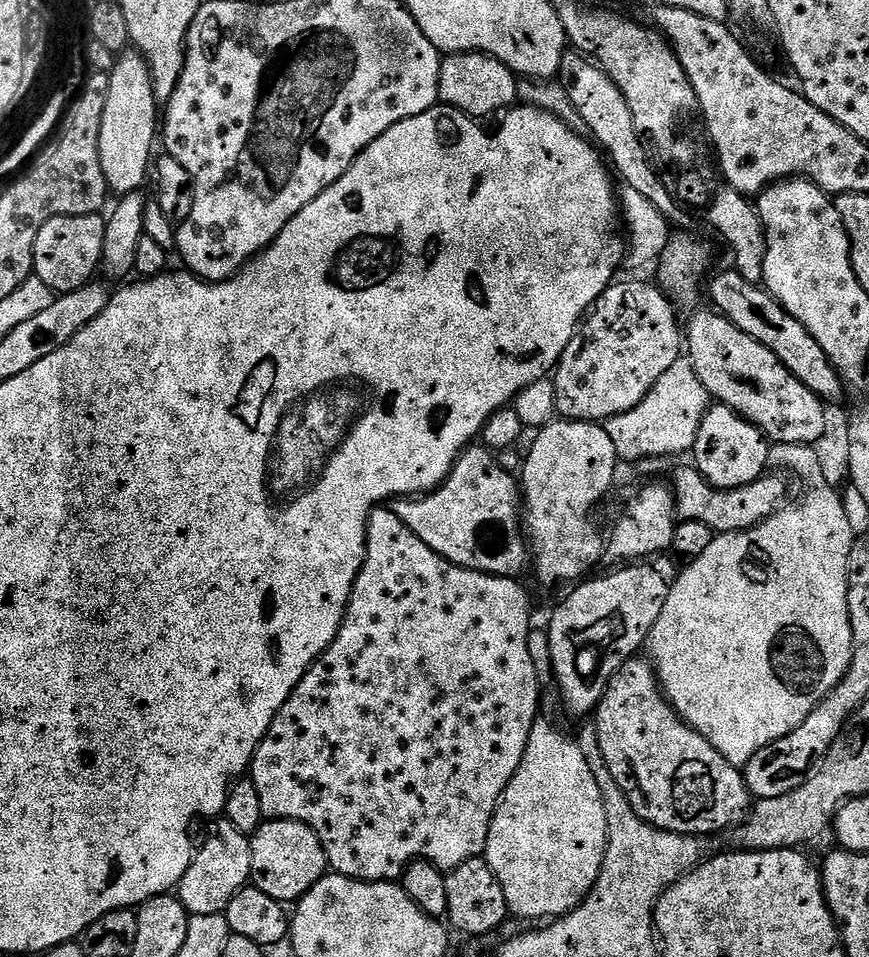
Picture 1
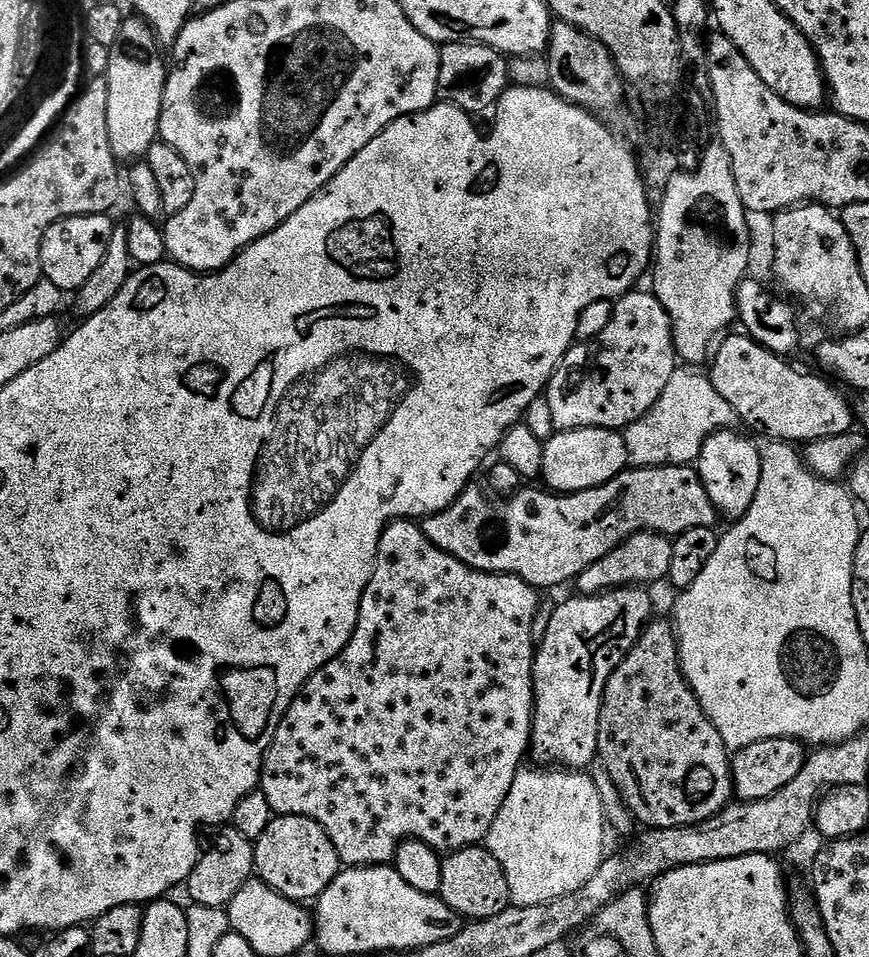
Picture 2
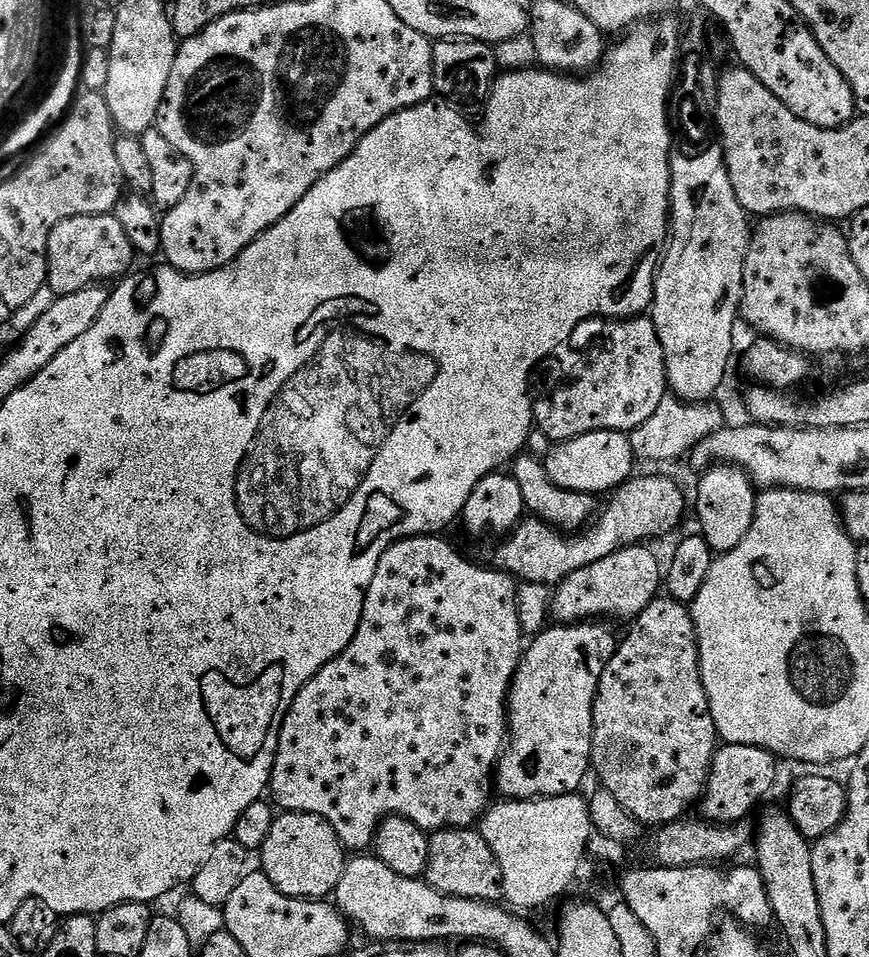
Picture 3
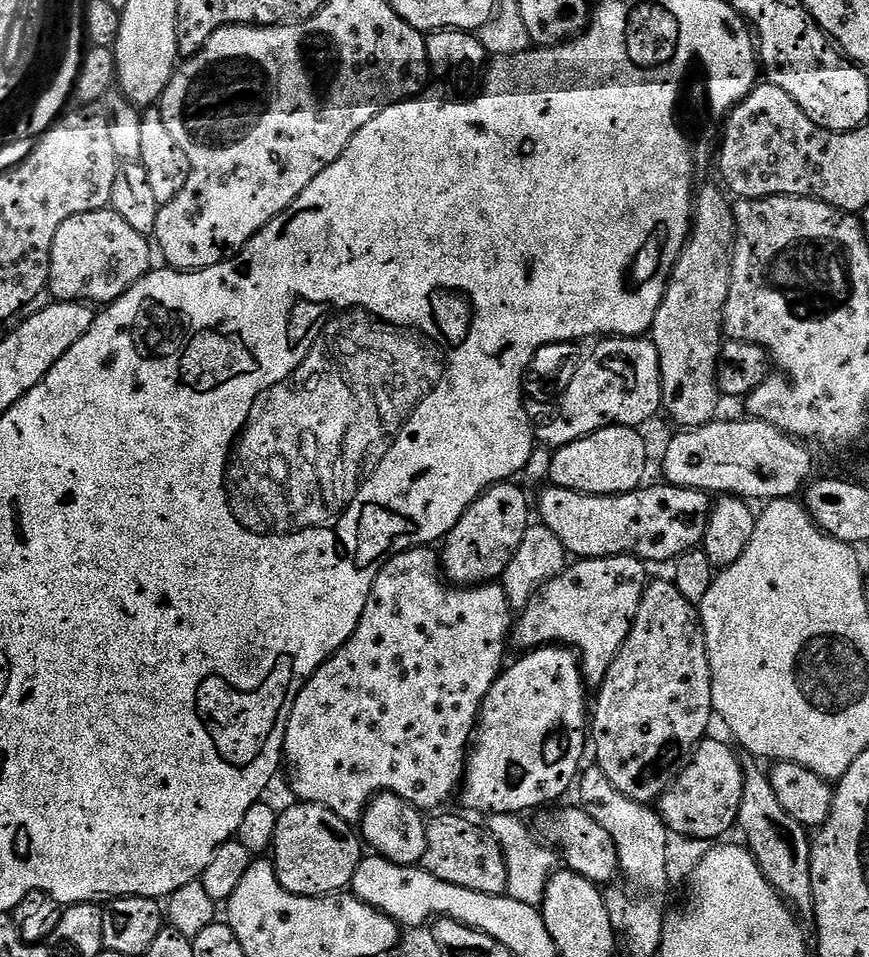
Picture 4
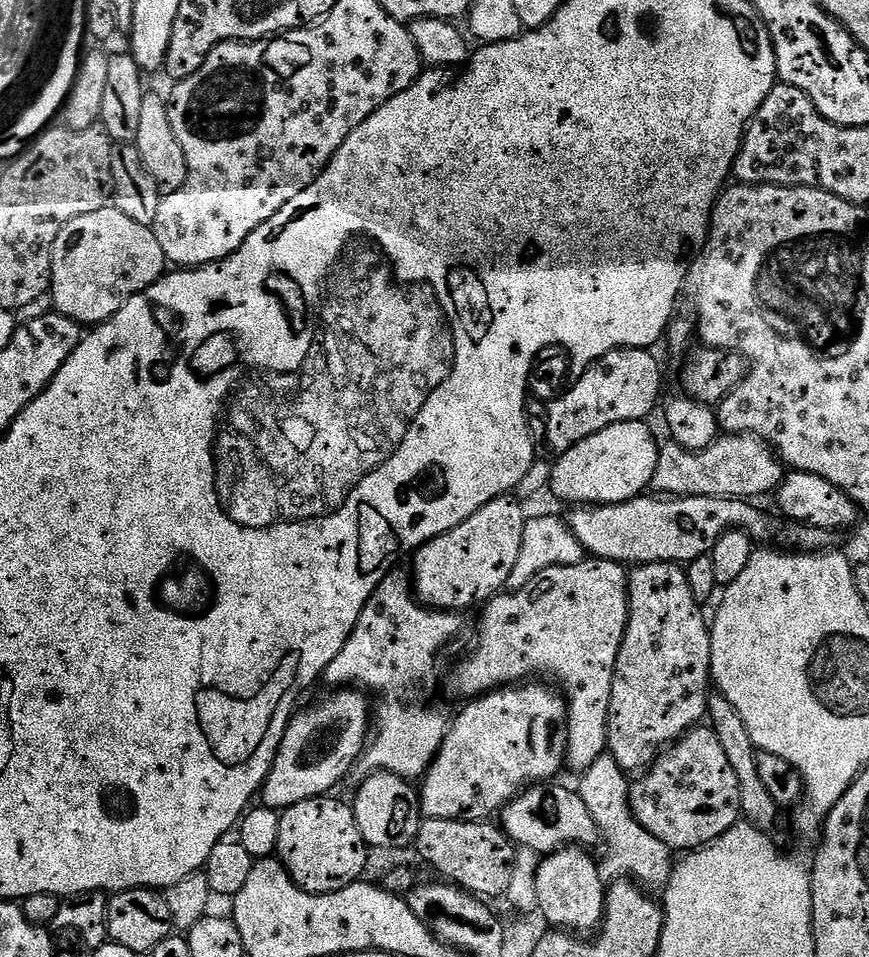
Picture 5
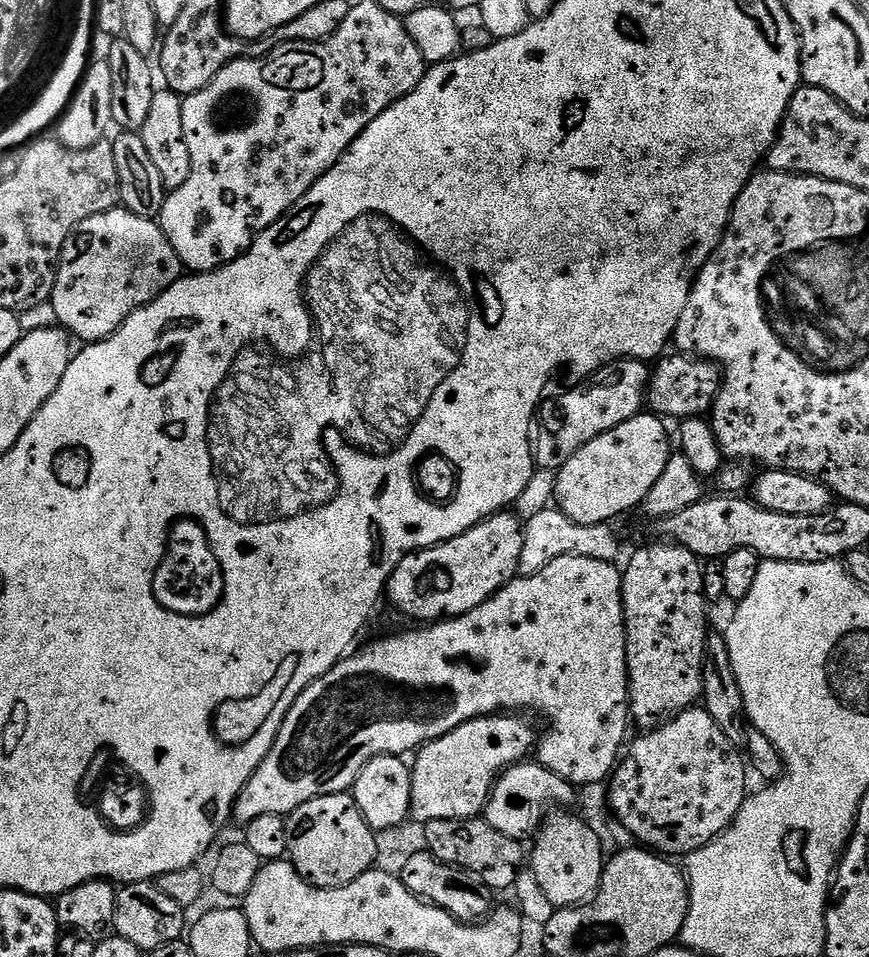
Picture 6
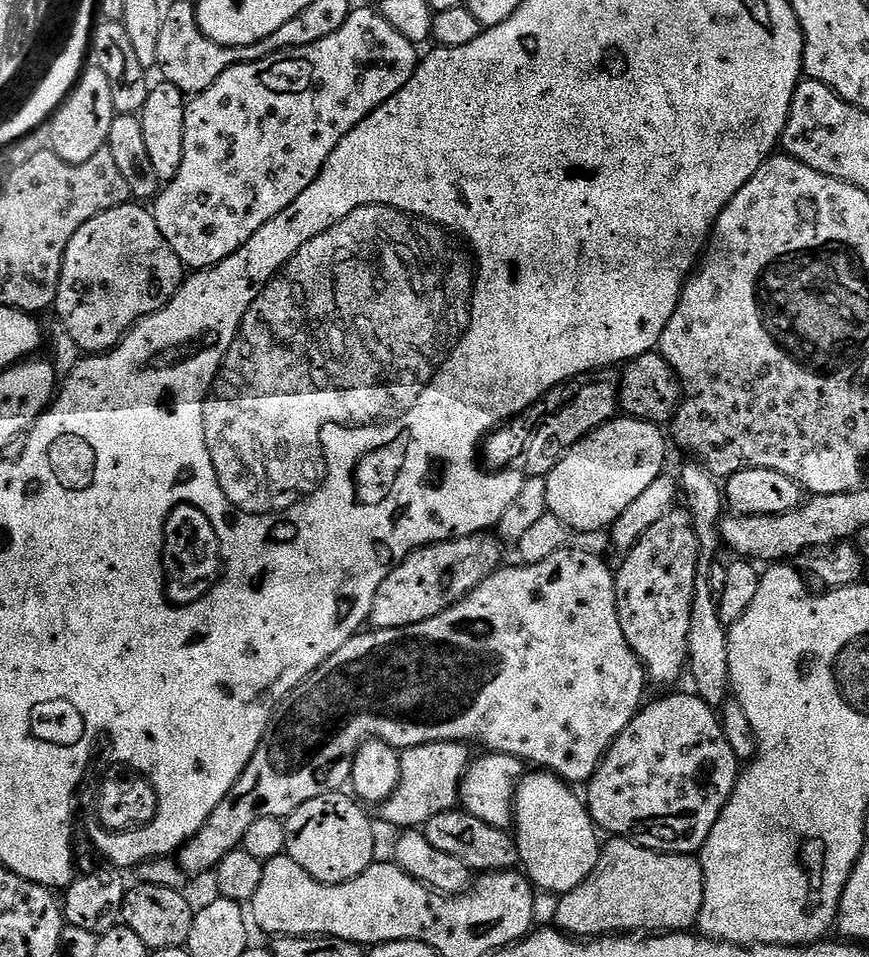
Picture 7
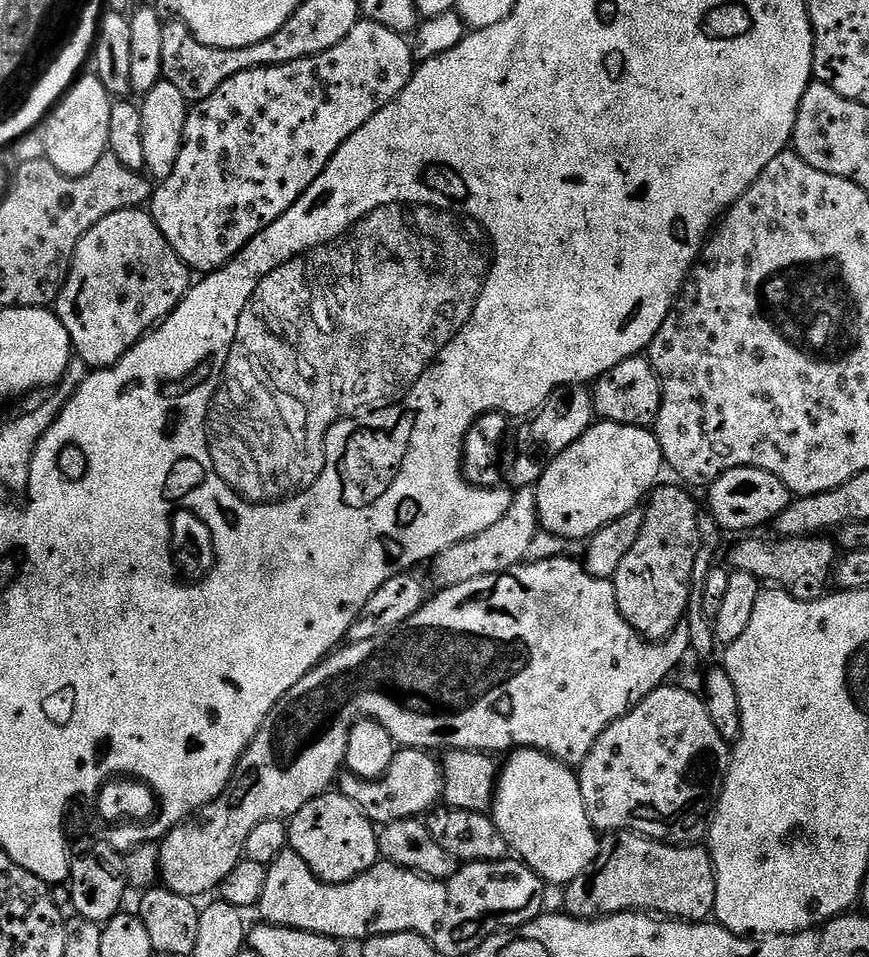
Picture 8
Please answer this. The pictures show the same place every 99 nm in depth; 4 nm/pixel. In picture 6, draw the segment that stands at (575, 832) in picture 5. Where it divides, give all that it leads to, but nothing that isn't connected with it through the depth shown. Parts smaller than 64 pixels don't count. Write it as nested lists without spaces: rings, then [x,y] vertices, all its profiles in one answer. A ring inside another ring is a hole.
[[[521,762],[512,764],[509,768],[497,776],[495,783],[492,786],[491,792],[488,794],[488,801],[484,804],[482,813],[483,820],[490,826],[494,826],[494,830],[498,830],[498,834],[506,834],[506,838],[514,838],[521,842],[528,839],[541,827],[542,816],[540,820],[540,811],[543,808],[548,808],[551,804],[560,804],[556,806],[566,806],[562,804],[575,805],[578,800],[578,792],[571,784],[567,784],[562,778],[558,778],[558,774],[554,774],[550,770],[546,770],[538,762]]]

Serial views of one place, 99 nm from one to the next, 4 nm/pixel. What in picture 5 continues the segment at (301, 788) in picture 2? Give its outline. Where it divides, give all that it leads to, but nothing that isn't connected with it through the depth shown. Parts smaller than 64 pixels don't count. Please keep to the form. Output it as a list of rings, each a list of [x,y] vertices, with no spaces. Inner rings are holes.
[[[393,570],[387,572],[378,582],[374,594],[370,594],[370,602],[362,610],[350,638],[338,650],[338,658],[326,666],[322,680],[328,686],[359,686],[369,693],[381,692],[384,697],[380,705],[374,708],[374,735],[365,747],[364,755],[358,761],[361,773],[392,772],[409,782],[419,781],[428,773],[433,758],[444,745],[444,739],[450,727],[449,717],[444,717],[436,708],[424,704],[424,700],[416,692],[432,692],[436,688],[436,663],[444,652],[444,647],[460,632],[460,616],[455,611],[441,611],[428,607],[418,599],[413,581],[407,571]]]

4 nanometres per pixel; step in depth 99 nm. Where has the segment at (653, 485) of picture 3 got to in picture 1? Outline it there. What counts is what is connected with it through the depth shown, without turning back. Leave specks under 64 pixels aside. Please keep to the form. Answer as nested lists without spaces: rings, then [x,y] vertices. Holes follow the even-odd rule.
[[[476,447],[460,453],[451,474],[432,492],[397,498],[390,507],[434,554],[475,572],[516,578],[530,564],[530,544],[522,527],[522,484],[499,465],[493,449]],[[694,466],[677,467],[670,476],[670,487],[676,498],[676,515],[680,520],[706,522],[710,530],[722,532],[745,532],[762,521],[770,519],[775,512],[789,503],[788,484],[780,476],[765,474],[746,486],[737,488],[714,488]]]

